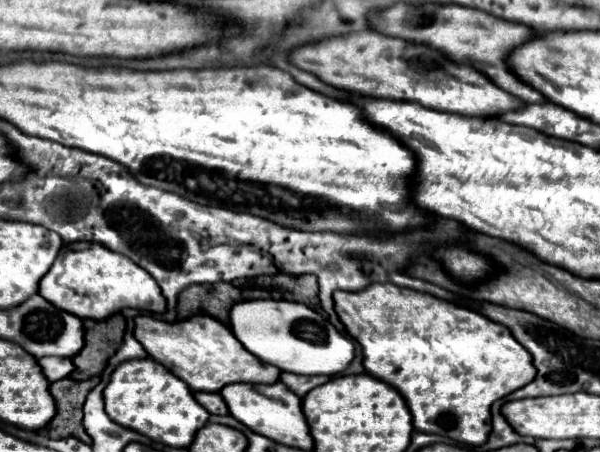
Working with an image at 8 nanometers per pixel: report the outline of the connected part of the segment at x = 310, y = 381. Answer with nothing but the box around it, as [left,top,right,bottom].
[280,373,330,397]

